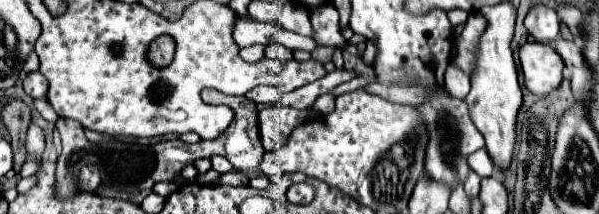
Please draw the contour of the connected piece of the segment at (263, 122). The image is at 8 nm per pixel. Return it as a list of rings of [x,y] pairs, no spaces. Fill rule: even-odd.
[[[267,106],[259,112],[259,136],[263,142],[263,148],[267,152],[277,150],[287,138],[291,136],[291,130],[295,126],[303,124],[307,118],[315,116],[315,110],[291,110],[285,106]]]

